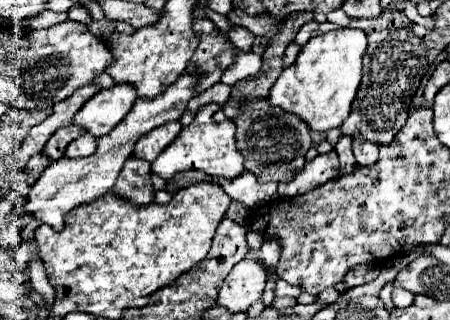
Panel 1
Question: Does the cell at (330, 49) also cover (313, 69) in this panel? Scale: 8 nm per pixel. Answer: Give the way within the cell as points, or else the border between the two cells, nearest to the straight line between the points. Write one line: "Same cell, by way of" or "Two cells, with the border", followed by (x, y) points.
Same cell, by way of (324, 62)

